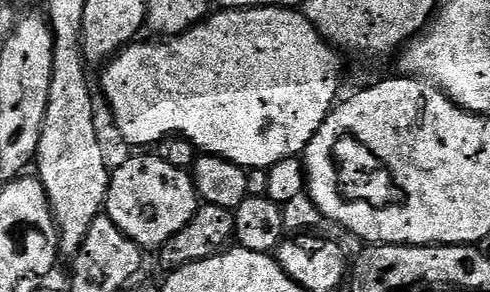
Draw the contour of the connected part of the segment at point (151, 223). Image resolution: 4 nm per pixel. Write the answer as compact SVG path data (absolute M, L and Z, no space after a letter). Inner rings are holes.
M133 156L112 169L103 212L141 249L160 250L171 234L179 234L191 222L198 207L193 177L186 169L176 168L161 156Z

